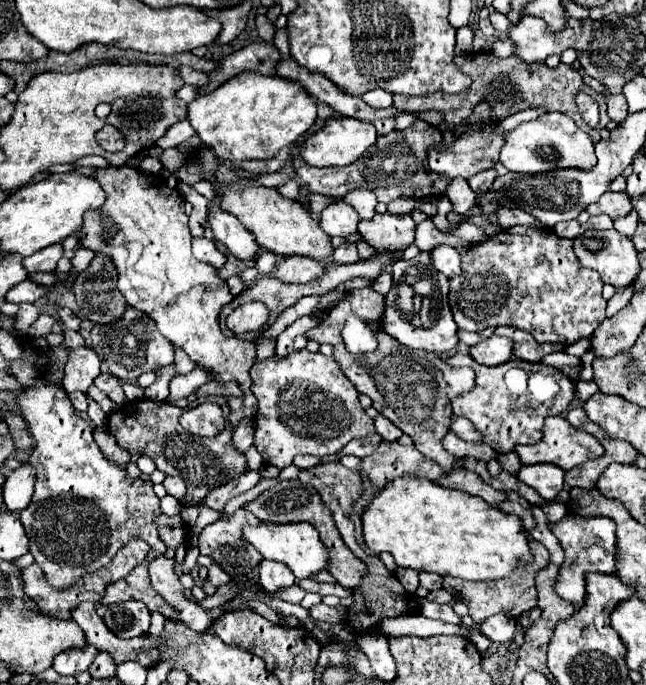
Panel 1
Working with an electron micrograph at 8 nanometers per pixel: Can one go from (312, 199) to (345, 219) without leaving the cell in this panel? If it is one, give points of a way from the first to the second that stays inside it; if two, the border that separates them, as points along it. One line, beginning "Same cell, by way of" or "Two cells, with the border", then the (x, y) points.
Two cells, with the border (319, 218), (321, 212), (331, 202), (334, 202), (334, 200)

